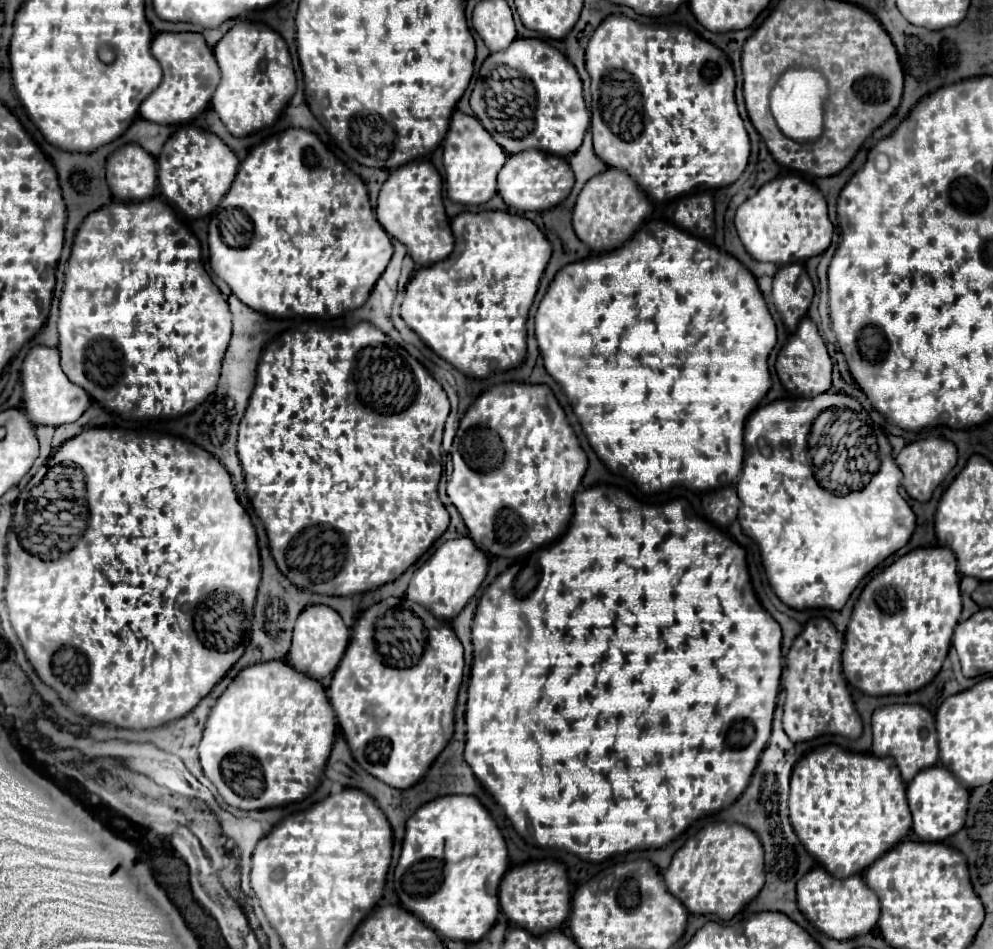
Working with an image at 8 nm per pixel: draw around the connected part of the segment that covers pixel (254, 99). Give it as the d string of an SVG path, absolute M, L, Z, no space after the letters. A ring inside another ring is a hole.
M237 24L217 42L213 52L221 68L221 82L211 98L211 106L219 114L225 128L233 136L249 136L251 132L273 124L277 116L283 112L283 108L289 104L291 96L295 94L295 72L293 72L293 64L291 64L291 56L285 40L277 32L273 32L269 26Z

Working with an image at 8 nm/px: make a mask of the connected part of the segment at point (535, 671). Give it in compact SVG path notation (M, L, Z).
M597 485L577 492L573 508L575 514L569 530L551 546L533 552L529 560L517 562L503 574L499 574L495 578L497 582L493 582L483 592L477 604L477 612L471 626L475 652L465 712L465 760L477 780L487 788L487 792L495 800L499 794L501 808L505 810L513 828L519 832L519 836L523 836L527 844L563 848L583 860L603 862L613 854L637 848L661 848L663 844L671 842L673 838L685 832L695 820L731 806L741 796L757 766L759 754L763 752L771 734L771 720L777 704L781 678L781 628L761 606L753 592L743 548L723 530L717 530L713 522L707 522L703 518L687 518L679 504L667 504L659 508L639 504L621 489L608 485Z

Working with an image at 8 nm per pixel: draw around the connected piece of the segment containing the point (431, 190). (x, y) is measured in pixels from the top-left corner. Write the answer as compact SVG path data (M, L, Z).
M415 160L391 172L379 192L377 220L389 236L407 246L409 256L419 266L445 260L453 250L453 234L441 198L441 176L429 160Z

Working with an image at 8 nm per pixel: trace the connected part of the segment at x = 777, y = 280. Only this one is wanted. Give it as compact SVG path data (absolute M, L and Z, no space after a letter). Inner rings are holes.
M801 264L783 266L773 278L773 304L791 332L807 314L807 308L813 300L813 284L811 278L809 282L807 278L809 276Z

